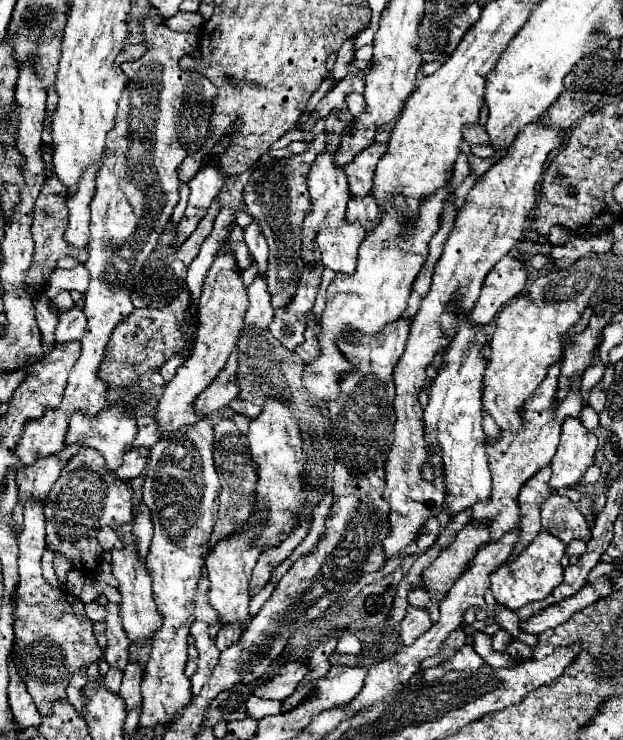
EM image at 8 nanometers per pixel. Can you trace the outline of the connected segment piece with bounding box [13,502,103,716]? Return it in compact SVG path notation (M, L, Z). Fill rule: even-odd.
M39 502L25 504L25 528L19 542L19 586L15 590L15 644L13 658L27 692L41 716L53 714L53 702L67 700L65 688L73 674L103 658L97 644L93 622L83 610L83 602L67 590L53 588L41 574L41 556L45 550L45 518Z

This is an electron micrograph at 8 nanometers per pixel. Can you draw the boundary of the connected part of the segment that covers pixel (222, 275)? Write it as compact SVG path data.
M219 252L211 270L207 272L203 292L199 298L199 324L197 324L197 340L195 350L187 362L177 368L175 378L165 386L165 392L159 400L155 420L161 430L161 438L179 430L181 426L189 426L199 422L199 416L193 410L195 398L217 378L219 370L225 366L227 356L237 344L239 332L243 330L243 316L247 310L247 292L241 280L239 270L235 270L235 258L231 252Z

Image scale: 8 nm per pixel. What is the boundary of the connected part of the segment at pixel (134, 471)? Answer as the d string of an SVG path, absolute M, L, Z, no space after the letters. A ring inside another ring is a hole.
M133 448L133 450L129 450L125 454L125 458L123 458L123 466L115 472L117 478L129 482L129 480L141 476L141 472L143 472L143 468L147 464L147 454L149 454L147 448Z

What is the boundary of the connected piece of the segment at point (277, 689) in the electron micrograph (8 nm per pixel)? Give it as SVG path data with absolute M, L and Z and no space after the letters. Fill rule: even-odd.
M287 662L285 666L281 666L281 670L275 676L271 676L265 682L261 682L259 686L255 686L253 694L257 698L285 700L295 692L295 688L307 676L307 672L309 672L309 666L299 664L299 662Z

